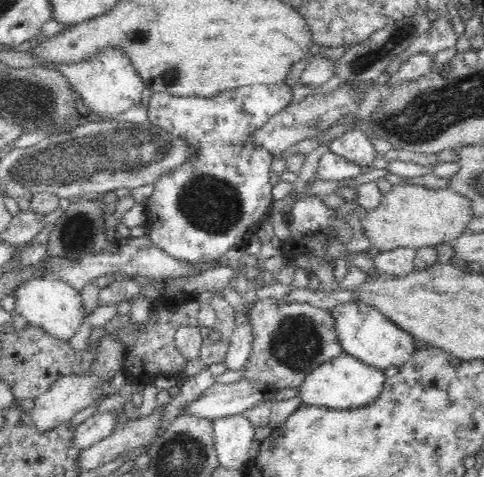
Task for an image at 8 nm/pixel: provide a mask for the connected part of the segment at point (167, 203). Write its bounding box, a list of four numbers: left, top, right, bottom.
[145,83,292,263]

